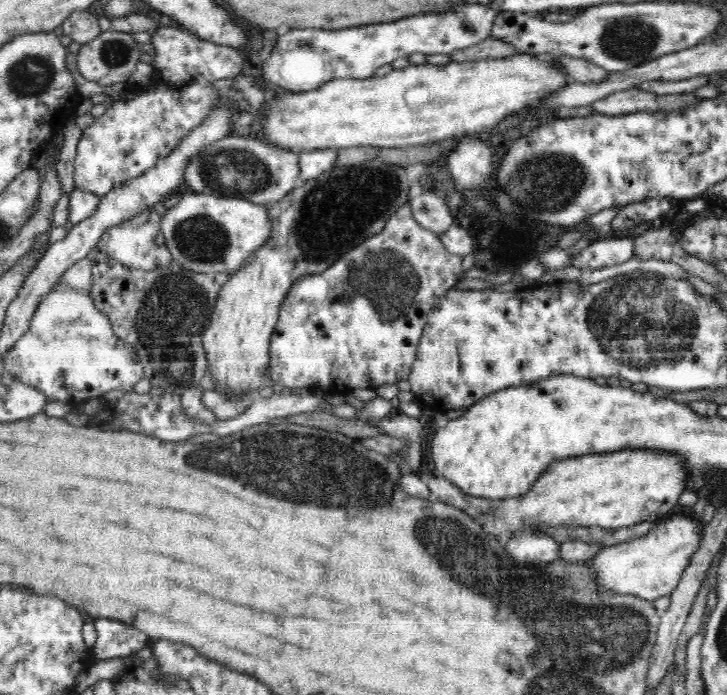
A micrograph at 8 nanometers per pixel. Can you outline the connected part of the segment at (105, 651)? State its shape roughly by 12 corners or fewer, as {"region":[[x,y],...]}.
{"region":[[112,619],[93,621],[98,660],[146,648],[146,633]]}

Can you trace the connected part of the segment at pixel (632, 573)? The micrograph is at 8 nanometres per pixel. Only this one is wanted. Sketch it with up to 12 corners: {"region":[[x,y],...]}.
{"region":[[663,520],[591,559],[600,586],[668,596],[698,552],[702,524]]}

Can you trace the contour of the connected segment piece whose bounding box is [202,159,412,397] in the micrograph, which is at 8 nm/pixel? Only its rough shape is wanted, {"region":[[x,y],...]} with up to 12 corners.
{"region":[[376,159],[299,183],[220,289],[202,344],[236,397],[273,387],[284,297],[409,201]]}

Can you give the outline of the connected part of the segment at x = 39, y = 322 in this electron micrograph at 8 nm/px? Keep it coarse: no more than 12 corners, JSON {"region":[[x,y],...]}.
{"region":[[62,280],[4,370],[72,408],[145,378]]}

